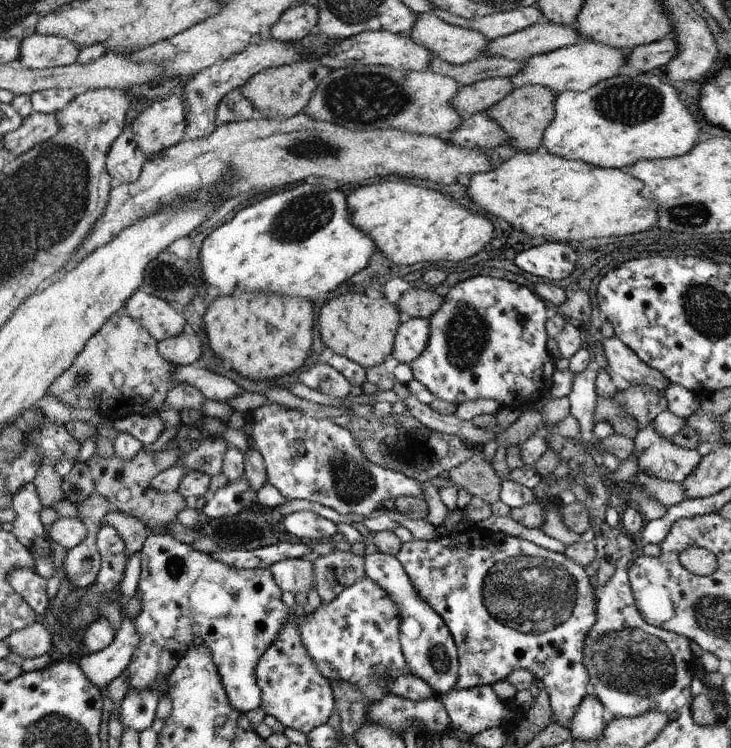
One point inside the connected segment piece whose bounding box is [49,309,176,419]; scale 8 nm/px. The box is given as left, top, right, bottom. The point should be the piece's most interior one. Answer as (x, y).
(120, 371)

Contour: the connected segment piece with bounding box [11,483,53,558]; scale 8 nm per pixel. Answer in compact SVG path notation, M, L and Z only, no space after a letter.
M27 483L14 494L11 508L16 512L16 518L12 522L12 534L18 542L28 550L34 550L34 554L48 558L53 555L50 542L46 540L46 530L40 520L42 502L33 483Z

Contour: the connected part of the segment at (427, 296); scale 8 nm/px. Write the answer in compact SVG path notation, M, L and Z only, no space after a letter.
M412 286L402 294L397 306L400 313L408 314L413 318L429 319L444 302L444 296L434 292L434 289L421 290Z

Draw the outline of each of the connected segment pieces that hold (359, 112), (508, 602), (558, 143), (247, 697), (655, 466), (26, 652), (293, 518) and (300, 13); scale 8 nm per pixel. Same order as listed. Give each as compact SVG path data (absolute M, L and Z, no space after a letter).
M351 63L347 67L332 69L330 74L318 84L309 105L305 107L305 114L315 120L330 122L348 130L389 130L399 129L403 132L428 134L450 141L450 134L462 124L464 116L460 115L454 106L450 106L450 100L460 92L460 84L442 74L424 71L406 71L390 66L368 65Z
M478 526L443 533L436 540L413 539L401 546L395 558L410 576L416 594L440 614L454 638L459 658L456 690L491 686L504 681L512 670L530 670L542 680L548 692L556 723L568 728L568 722L590 693L588 672L582 660L584 640L596 622L596 583L584 567L563 553Z
M654 72L639 73L633 78L614 76L585 92L565 91L554 100L554 111L554 118L544 132L542 144L550 154L580 160L591 166L627 169L640 160L680 157L691 152L700 141L701 127L694 119L694 114L682 104L676 88L662 83Z
M150 533L140 550L141 576L135 593L142 604L136 616L136 632L140 636L138 650L134 660L130 660L123 675L126 676L129 688L132 690L146 690L148 686L156 688L160 697L166 696L168 687L164 676L168 677L192 646L206 644L213 654L212 660L216 664L218 674L221 674L222 686L225 686L226 696L230 704L238 712L246 713L249 710L262 707L260 688L256 684L256 666L265 654L270 644L278 640L278 634L288 616L294 612L284 606L280 600L282 590L274 582L273 574L269 569L238 570L224 562L214 560L210 554L194 550L191 545L175 540L169 534Z
M652 423L639 430L635 438L640 471L654 474L656 479L683 483L702 461L697 450L676 446L673 440L662 438Z
M38 622L10 634L5 640L10 646L10 651L24 659L50 654L54 648L52 634Z
M294 512L284 518L284 529L300 540L319 542L338 533L338 526L314 512Z
M296 4L285 11L270 30L272 39L282 43L298 43L317 26L319 10L310 4Z

